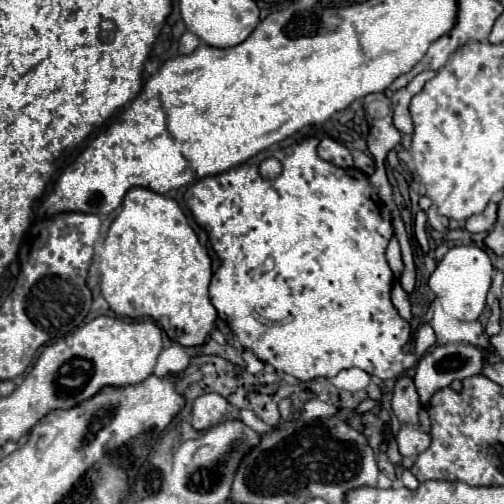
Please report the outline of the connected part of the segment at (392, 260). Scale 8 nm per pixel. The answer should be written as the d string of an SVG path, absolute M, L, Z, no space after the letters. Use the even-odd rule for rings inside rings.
M392 236L390 244L388 244L388 248L386 248L386 258L388 258L388 264L390 264L392 272L394 272L394 276L396 276L396 278L400 278L400 274L402 274L402 268L404 268L404 266L402 266L400 244L398 240L396 240L396 236Z

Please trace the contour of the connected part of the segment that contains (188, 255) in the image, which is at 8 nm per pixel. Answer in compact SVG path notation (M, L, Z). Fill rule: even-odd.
M130 188L124 196L120 214L110 224L104 238L100 256L100 292L118 316L152 318L172 340L182 346L198 346L206 342L216 320L216 310L208 298L208 284L212 278L210 264L206 248L198 242L176 200L148 188Z

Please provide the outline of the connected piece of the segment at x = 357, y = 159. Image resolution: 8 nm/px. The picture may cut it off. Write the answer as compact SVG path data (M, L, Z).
M352 150L352 156L354 156L354 166L362 172L366 172L368 176L374 172L374 160L370 156L366 156L364 152L358 152L358 150Z

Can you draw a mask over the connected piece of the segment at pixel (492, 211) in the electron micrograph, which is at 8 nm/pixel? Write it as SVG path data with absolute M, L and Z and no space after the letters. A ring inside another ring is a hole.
M490 204L486 208L486 212L480 212L480 214L474 214L466 220L466 230L468 232L488 232L492 226L494 226L494 220L496 220L496 206Z

